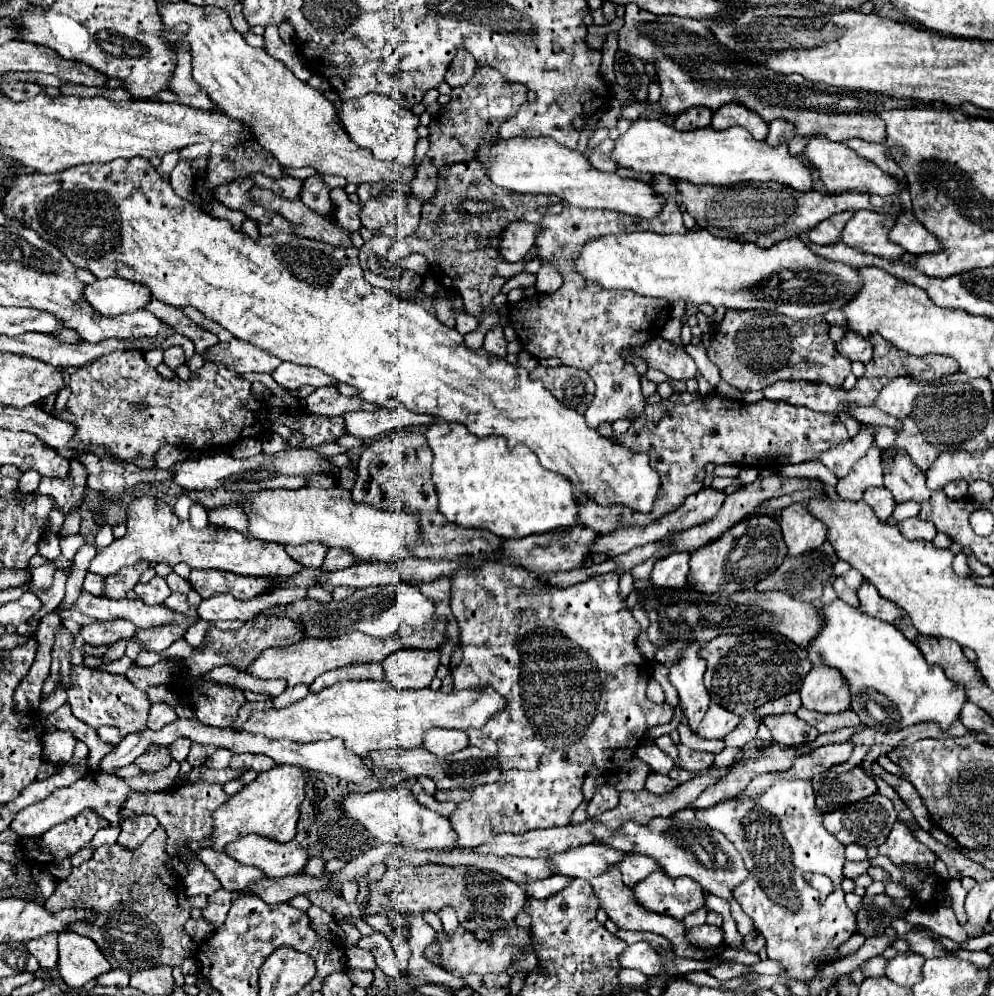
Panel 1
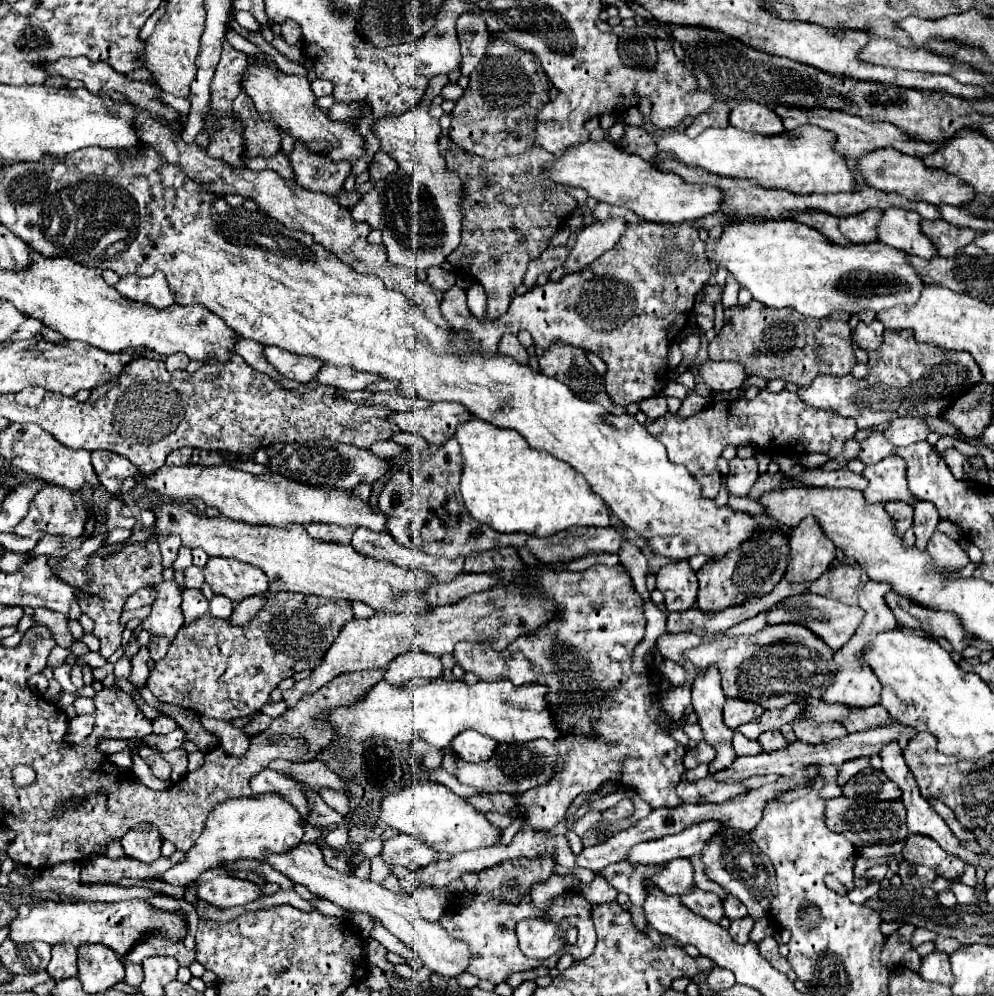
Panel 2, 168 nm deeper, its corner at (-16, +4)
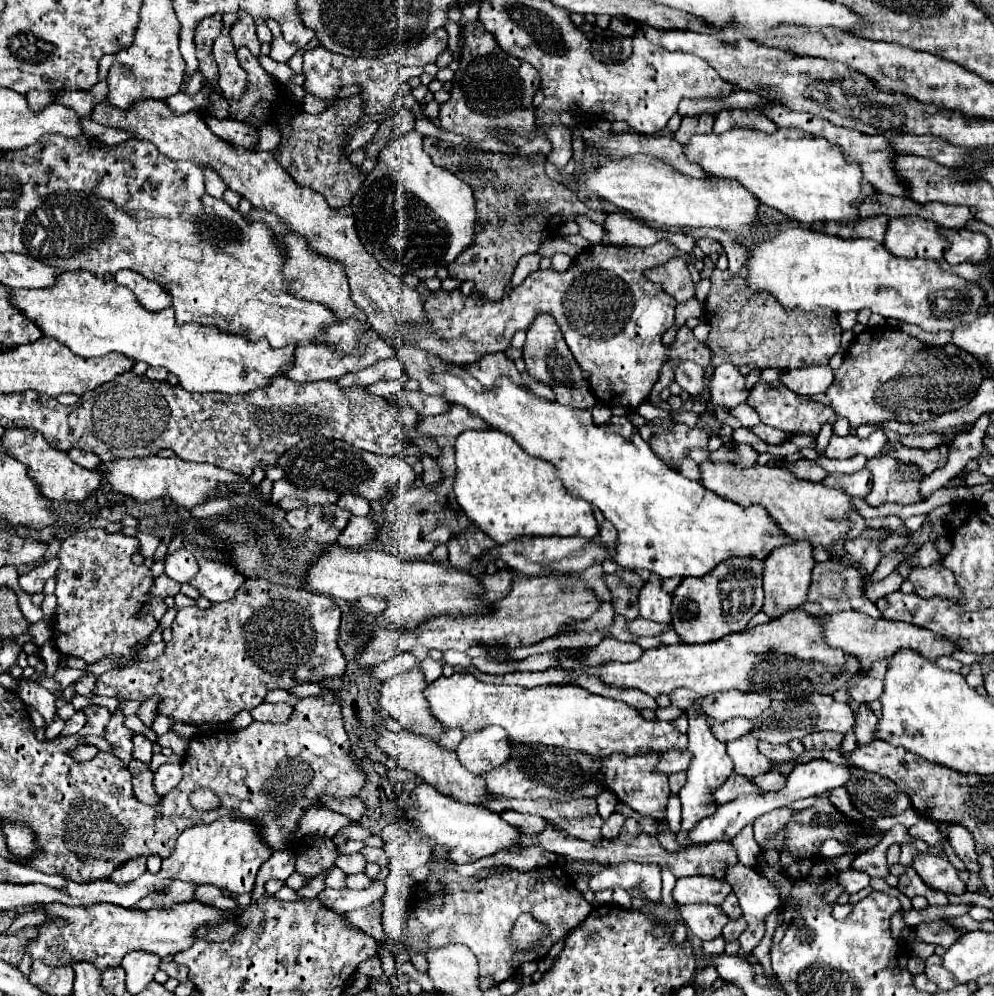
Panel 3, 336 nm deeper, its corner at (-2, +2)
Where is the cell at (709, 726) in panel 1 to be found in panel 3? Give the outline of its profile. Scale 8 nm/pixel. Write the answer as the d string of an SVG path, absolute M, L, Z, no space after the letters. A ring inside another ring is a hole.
M726 690L704 696L702 706L714 720L726 722L730 718L758 718L770 706L770 698L762 694Z

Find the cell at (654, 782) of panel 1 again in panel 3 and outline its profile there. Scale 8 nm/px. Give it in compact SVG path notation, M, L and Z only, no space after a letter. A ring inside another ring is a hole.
M732 774L722 786L718 786L714 792L712 792L712 798L716 802L716 806L722 806L724 802L730 802L742 794L750 794L750 792L756 792L756 786L746 778L746 776L738 776L738 774Z

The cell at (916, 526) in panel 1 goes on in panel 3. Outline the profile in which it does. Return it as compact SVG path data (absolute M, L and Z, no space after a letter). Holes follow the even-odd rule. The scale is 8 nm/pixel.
M942 560L932 562L928 568L912 568L908 580L914 584L914 592L922 598L932 598L934 594L942 594L942 598L958 598L954 574Z

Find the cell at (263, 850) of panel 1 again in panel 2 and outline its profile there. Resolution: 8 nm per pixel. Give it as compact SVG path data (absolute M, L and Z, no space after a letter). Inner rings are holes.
M300 844L284 854L270 854L268 864L272 868L276 868L278 872L282 872L284 876L288 876L292 882L306 886L312 894L334 902L336 906L340 906L344 910L358 910L358 912L366 912L366 914L374 916L390 934L400 938L408 948L416 950L420 954L424 966L430 968L432 972L452 978L452 976L458 976L468 970L468 964L470 964L468 944L452 938L440 924L426 922L420 916L418 906L410 894L390 892L376 882L360 880L354 874L344 874L344 872L330 868L324 862L322 852L316 844Z

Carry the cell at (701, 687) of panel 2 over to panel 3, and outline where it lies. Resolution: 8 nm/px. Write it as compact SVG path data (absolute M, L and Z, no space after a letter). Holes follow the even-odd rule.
M694 704L694 706L686 708L686 716L690 722L688 750L694 754L694 758L688 768L688 780L682 786L682 790L678 792L680 800L682 800L682 830L676 836L676 840L684 846L690 844L690 842L686 842L686 830L690 830L690 826L694 826L694 822L698 822L698 818L706 818L706 814L710 814L710 810L716 810L714 802L710 802L710 790L714 790L714 786L720 786L722 782L726 782L726 778L732 774L732 768L734 768L730 756L726 754L726 744L722 744L710 730L704 708L700 704Z

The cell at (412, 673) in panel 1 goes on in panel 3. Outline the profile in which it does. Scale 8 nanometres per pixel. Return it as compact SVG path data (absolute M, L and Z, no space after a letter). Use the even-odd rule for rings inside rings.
M416 664L410 672L382 682L378 704L388 710L402 728L438 738L442 730L438 730L438 722L434 722L434 718L430 718L430 710L426 710L426 698L422 694L424 686L424 674Z

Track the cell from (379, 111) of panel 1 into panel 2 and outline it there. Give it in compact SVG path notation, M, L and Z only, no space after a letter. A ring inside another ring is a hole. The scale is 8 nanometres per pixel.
M444 74L433 77L418 108L402 116L386 116L386 120L374 122L374 134L380 138L380 150L398 162L398 170L408 176L408 184L382 184L380 188L374 184L374 188L352 208L352 216L356 220L364 220L372 228L380 228L388 260L410 270L440 266L460 244L464 182L456 172L446 172L446 160L438 150L442 128L438 120L428 114L432 99L440 94L448 81Z

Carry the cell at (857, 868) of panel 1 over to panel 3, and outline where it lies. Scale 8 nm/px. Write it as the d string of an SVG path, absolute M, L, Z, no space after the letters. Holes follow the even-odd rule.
M852 868L838 872L836 880L838 880L840 886L844 886L844 890L848 894L856 894L856 892L860 892L862 888L866 888L870 884L870 876L868 874L860 872L860 870L852 870Z

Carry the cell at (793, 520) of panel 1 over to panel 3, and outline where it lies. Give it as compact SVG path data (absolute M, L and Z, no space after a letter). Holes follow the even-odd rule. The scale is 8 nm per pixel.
M806 540L774 548L770 556L764 560L764 612L770 618L778 618L784 612L792 610L792 606L800 606L806 600L806 592L810 586L810 572L814 566L812 546Z

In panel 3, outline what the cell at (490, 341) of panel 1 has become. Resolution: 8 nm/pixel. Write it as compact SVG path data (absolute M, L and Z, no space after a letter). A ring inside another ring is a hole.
M492 352L492 354L486 354L484 358L476 360L474 364L466 366L466 370L476 378L480 380L480 384L484 388L490 390L490 386L494 386L494 378L498 378L498 374L502 376L508 376L512 382L518 382L518 386L526 386L524 380L520 378L520 372L516 370L514 362L510 358L506 358L504 352Z

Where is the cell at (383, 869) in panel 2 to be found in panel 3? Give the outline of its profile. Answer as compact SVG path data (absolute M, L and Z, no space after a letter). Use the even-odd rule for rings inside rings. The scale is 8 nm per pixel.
M333 867L326 876L325 886L334 889L346 888L346 874L339 868Z

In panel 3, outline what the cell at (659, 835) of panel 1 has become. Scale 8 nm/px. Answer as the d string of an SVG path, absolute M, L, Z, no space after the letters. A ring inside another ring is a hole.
M734 864L726 868L726 882L732 886L732 892L740 900L742 918L748 922L748 928L740 934L740 952L746 956L758 946L764 934L764 918L768 912L776 910L780 904L778 888L772 886L756 868Z

